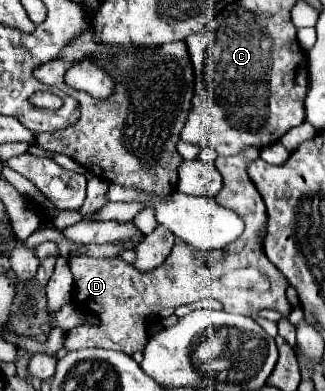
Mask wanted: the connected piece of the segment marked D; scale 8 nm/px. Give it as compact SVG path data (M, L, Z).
M245 147L243 153L231 157L217 157L217 169L223 178L223 189L215 197L221 206L233 209L245 223L245 231L239 239L225 247L223 261L211 259L203 261L199 257L201 249L193 249L185 243L177 243L167 259L151 272L135 271L129 263L109 257L109 259L91 259L91 257L71 257L69 267L75 277L75 295L73 305L81 311L91 311L99 315L101 325L80 325L68 331L65 336L65 349L113 349L127 355L143 351L149 337L147 329L155 321L169 317L175 307L195 303L201 299L217 299L225 311L239 315L255 315L261 309L279 311L283 317L291 313L291 305L285 297L287 279L275 271L269 259L263 253L261 231L267 225L265 203L255 189L253 181L247 175L249 163L259 159L261 149Z

